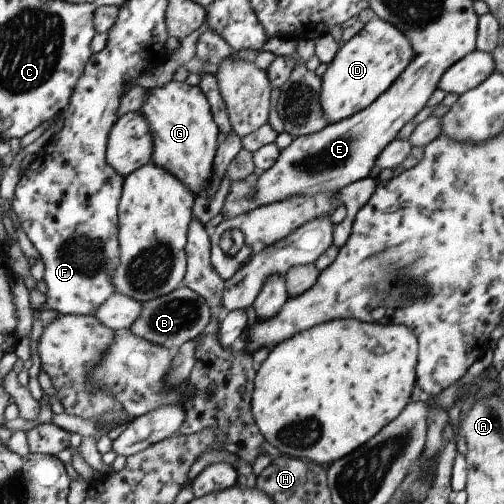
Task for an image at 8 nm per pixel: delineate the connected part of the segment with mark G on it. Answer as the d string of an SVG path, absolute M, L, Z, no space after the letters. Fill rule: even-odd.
M173 80L147 90L146 101L138 111L145 117L153 139L150 161L171 173L195 196L203 195L214 174L212 163L220 136L207 99L198 86Z

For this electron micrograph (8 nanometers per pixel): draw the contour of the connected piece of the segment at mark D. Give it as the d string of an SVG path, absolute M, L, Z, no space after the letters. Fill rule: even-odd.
M377 18L364 24L358 33L338 47L320 76L318 101L324 120L336 123L368 107L398 78L412 56L413 51L398 28Z

